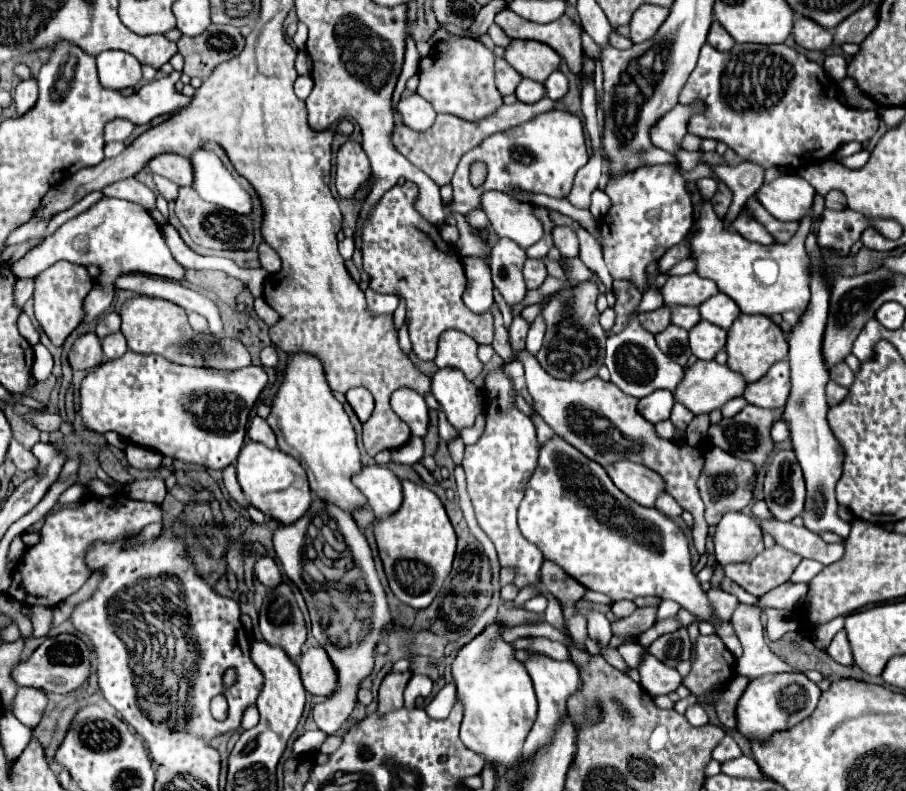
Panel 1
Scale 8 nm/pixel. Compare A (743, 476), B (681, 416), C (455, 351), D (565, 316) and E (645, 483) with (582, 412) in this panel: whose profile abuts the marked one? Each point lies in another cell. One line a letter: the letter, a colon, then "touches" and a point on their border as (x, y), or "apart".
A: touches (698, 490)
B: touches (677, 443)
C: apart
D: touches (557, 377)
E: touches (642, 465)

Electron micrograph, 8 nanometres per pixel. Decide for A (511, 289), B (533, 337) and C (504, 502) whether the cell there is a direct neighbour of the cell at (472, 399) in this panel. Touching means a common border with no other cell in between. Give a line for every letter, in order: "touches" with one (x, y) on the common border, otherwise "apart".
A: apart
B: apart
C: touches (483, 399)

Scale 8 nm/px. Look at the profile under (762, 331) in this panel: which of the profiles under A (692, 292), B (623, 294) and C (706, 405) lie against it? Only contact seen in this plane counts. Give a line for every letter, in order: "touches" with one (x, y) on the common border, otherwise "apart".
A: apart
B: apart
C: touches (736, 373)

